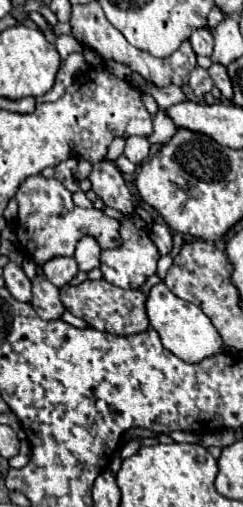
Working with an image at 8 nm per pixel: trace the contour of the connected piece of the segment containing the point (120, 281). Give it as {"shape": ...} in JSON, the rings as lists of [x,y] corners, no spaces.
{"shape":[[[121,220],[123,246],[119,250],[101,252],[103,278],[119,288],[139,288],[157,270],[159,252],[149,238],[149,232],[133,226],[131,220]]]}

